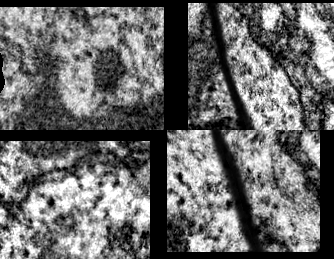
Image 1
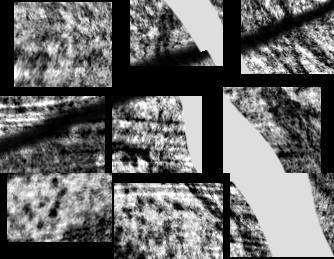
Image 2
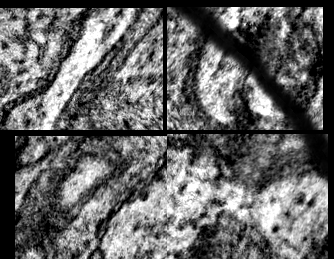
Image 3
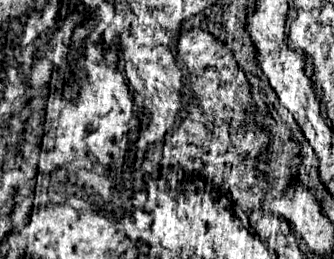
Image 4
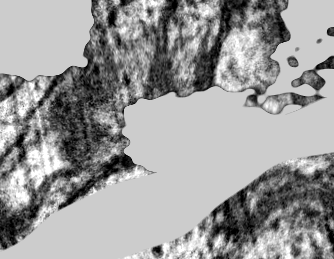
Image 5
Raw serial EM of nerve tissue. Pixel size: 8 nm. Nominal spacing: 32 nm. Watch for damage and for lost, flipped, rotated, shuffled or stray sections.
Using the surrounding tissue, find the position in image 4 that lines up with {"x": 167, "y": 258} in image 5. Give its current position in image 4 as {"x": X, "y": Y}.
{"x": 194, "y": 234}

